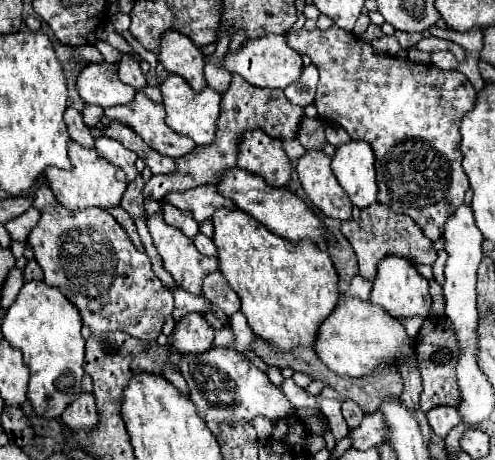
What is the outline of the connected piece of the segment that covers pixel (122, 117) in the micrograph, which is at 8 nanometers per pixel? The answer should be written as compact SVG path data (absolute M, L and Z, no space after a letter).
M137 93L133 103L121 107L107 107L103 113L109 119L117 119L129 125L151 149L159 151L161 155L179 159L187 153L193 153L193 147L197 147L193 141L189 141L189 137L173 133L173 129L165 125L163 105L153 103L143 93Z

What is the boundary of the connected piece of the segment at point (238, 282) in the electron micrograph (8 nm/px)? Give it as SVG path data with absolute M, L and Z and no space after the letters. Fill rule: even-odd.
M219 209L213 215L213 227L213 243L217 245L219 271L233 287L233 291L239 295L241 313L247 317L247 323L253 329L253 333L263 341L269 341L271 345L281 347L285 351L293 351L297 347L313 347L317 341L319 325L329 317L329 313L333 313L341 297L337 289L339 277L329 253L319 249L311 241L291 243L283 237L277 237L263 223L259 223L257 219L249 217L239 209Z

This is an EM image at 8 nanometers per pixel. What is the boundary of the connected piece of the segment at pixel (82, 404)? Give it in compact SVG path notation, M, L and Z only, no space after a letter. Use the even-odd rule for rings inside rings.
M79 393L77 399L65 409L61 415L65 425L71 429L85 429L89 431L97 423L97 409L95 409L95 397L93 393Z

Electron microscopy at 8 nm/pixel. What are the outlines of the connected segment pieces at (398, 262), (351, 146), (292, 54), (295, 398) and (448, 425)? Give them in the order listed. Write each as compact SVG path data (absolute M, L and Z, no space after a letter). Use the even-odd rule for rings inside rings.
M387 255L385 259L379 261L377 265L377 277L373 281L373 289L371 289L371 303L387 309L393 317L397 319L405 319L405 317L427 317L429 315L429 307L431 307L431 295L429 295L429 283L423 275L419 275L419 271L401 257L395 255Z
M365 141L339 145L331 167L353 205L363 209L377 201L375 155Z
M265 35L265 37L259 37L257 41L255 39L245 41L239 51L225 55L221 65L231 73L241 75L247 83L251 83L255 87L269 87L269 89L271 87L285 89L295 79L299 79L299 75L303 71L301 55L287 45L285 35Z
M285 379L285 381L281 383L279 389L285 393L285 397L287 397L297 409L307 409L307 407L317 409L317 405L315 405L315 397L309 395L309 393L305 393L305 391L303 391L301 387L297 387L291 379Z
M433 407L427 413L427 419L429 419L429 425L431 425L433 433L439 435L441 439L445 439L447 433L461 421L455 407Z

